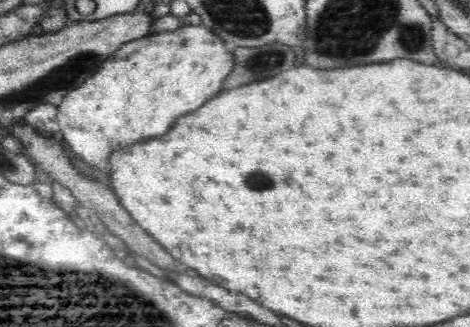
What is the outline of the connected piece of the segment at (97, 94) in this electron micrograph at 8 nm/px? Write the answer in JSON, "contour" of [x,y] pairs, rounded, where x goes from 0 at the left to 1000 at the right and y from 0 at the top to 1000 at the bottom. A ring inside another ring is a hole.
{"contour":[[[430,73],[328,98],[245,153],[204,226],[136,294],[121,324],[126,398],[170,489],[226,532],[228,471],[245,450],[349,410],[387,349],[447,306],[494,208],[494,150]]]}

